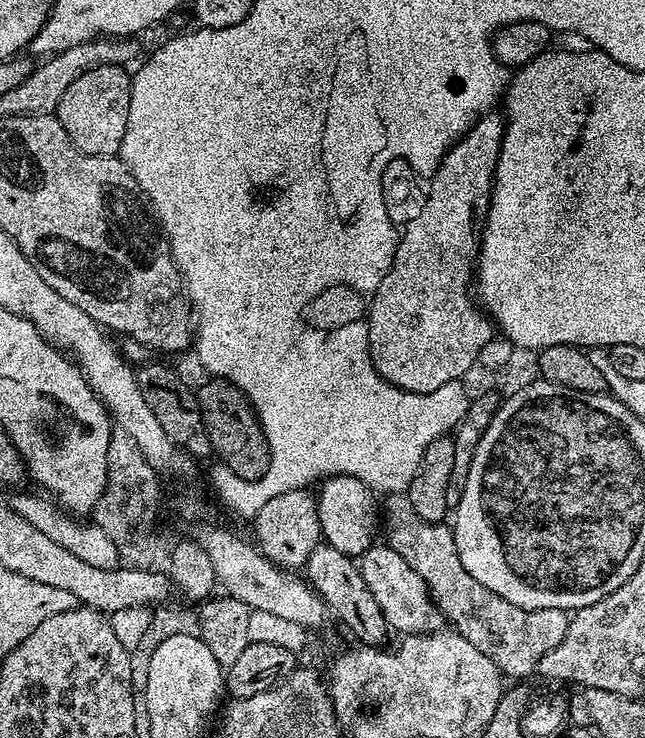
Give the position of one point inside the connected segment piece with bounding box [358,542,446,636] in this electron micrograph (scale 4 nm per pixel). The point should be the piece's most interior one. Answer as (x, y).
(401, 593)

